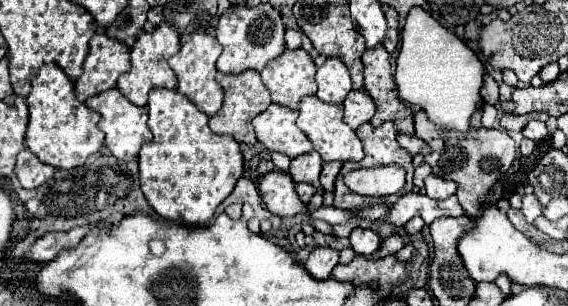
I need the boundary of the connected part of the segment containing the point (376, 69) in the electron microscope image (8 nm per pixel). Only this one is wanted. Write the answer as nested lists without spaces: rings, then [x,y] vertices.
[[[379,43],[377,47],[367,49],[363,53],[363,65],[365,65],[365,91],[373,97],[377,105],[377,113],[371,119],[371,125],[379,127],[385,121],[395,121],[399,133],[415,135],[413,111],[397,95],[397,85],[393,81],[389,53],[385,51],[385,47]]]

